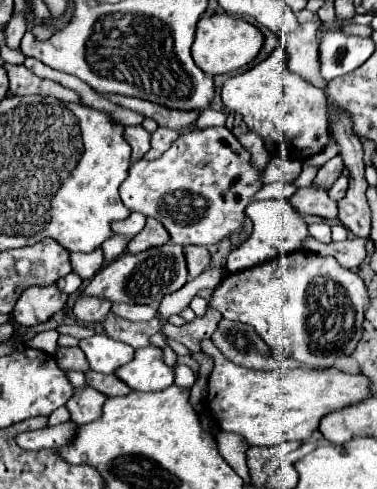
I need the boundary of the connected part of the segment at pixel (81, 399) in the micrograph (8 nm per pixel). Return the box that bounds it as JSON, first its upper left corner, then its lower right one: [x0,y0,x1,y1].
[67,387,107,425]

